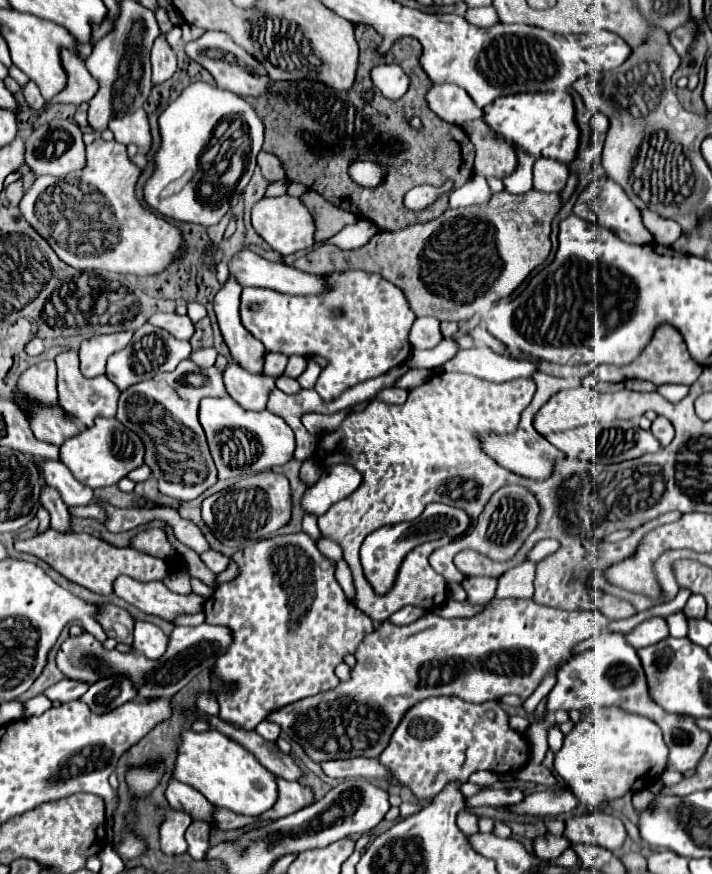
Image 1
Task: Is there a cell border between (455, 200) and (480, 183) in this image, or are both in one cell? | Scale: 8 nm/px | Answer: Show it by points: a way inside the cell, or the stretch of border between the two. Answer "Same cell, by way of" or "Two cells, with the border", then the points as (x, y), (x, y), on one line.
Same cell, by way of (468, 194)

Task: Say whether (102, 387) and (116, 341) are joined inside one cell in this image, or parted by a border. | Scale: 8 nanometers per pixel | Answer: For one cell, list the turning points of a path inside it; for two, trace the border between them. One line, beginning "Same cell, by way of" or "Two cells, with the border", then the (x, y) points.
Two cells, with the border (79, 351), (78, 355), (80, 360), (80, 369), (86, 377), (92, 378), (97, 377), (98, 375), (105, 374)

